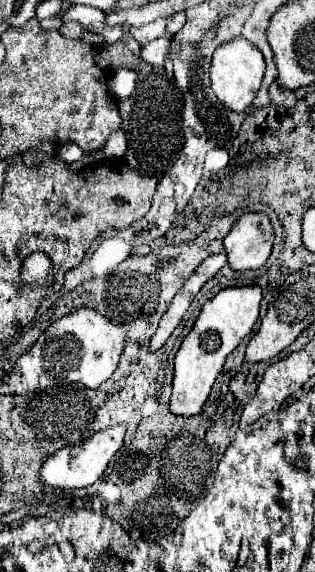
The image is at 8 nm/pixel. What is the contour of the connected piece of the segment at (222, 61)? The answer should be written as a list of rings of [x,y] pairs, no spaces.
[[[234,38],[222,46],[216,48],[214,56],[212,56],[212,64],[210,64],[210,88],[214,90],[216,98],[230,110],[234,112],[244,112],[258,88],[260,88],[260,82],[262,82],[262,76],[264,76],[264,58],[262,58],[262,52],[248,40],[244,38]]]

